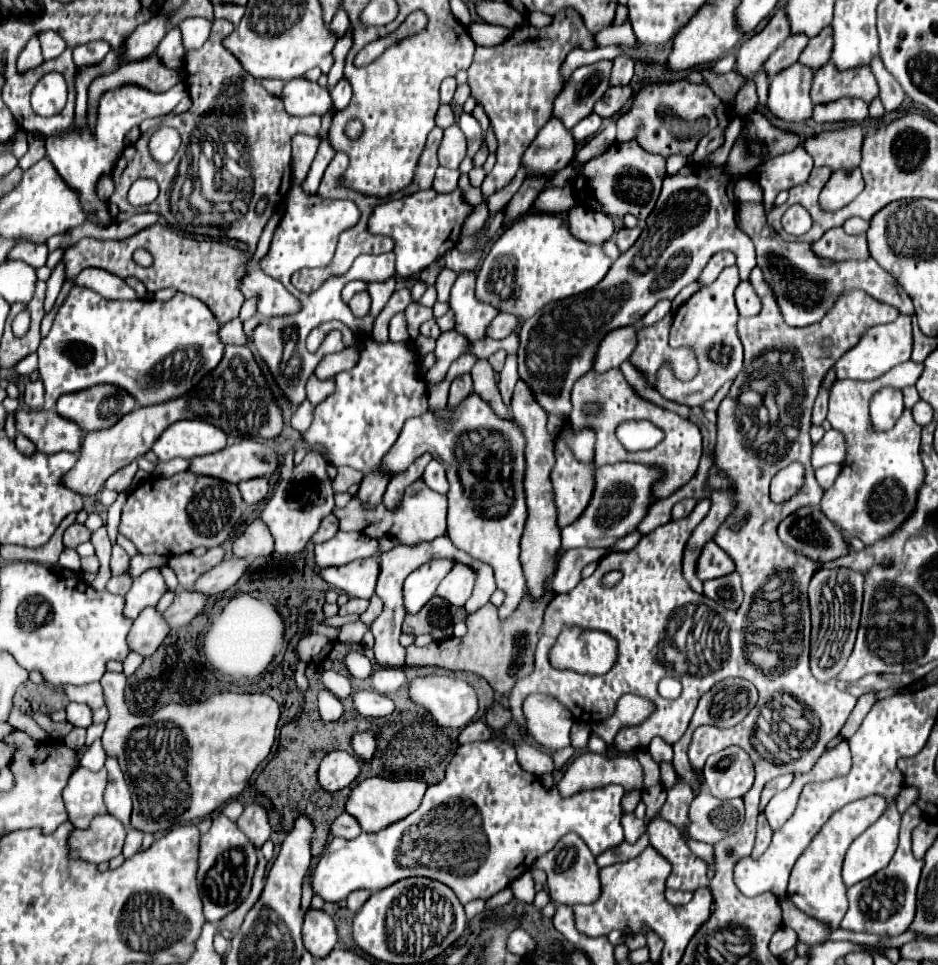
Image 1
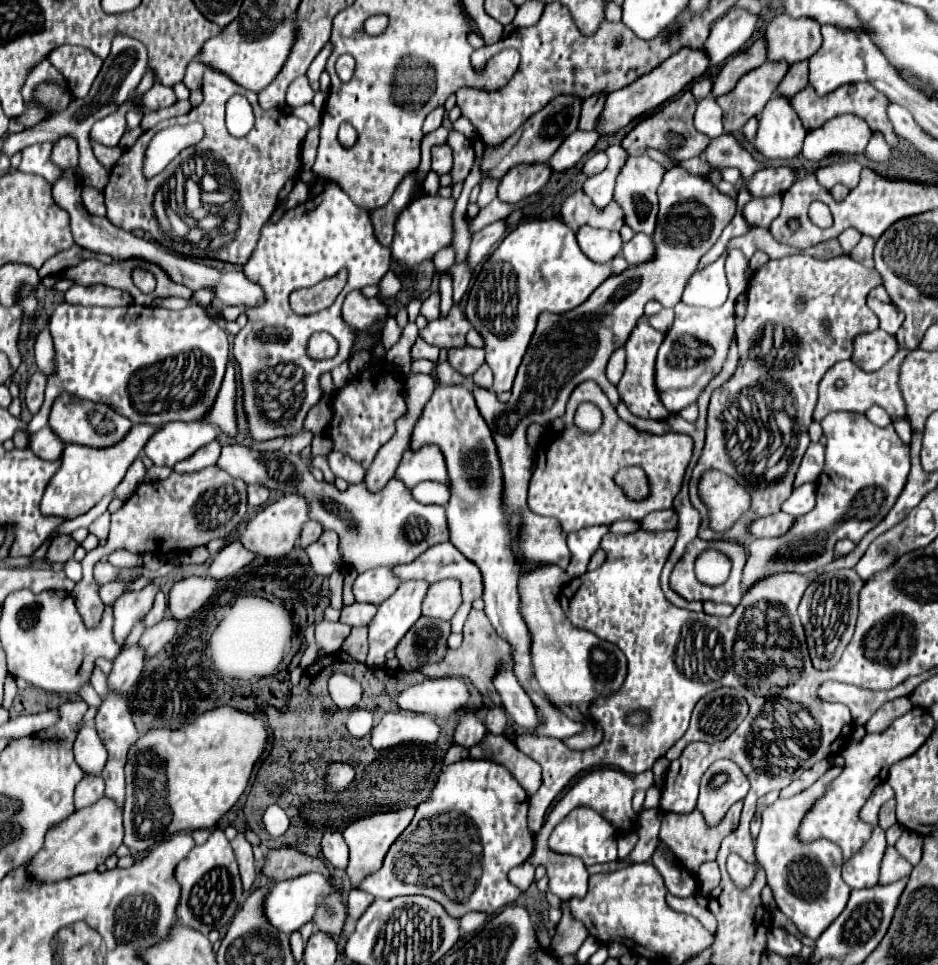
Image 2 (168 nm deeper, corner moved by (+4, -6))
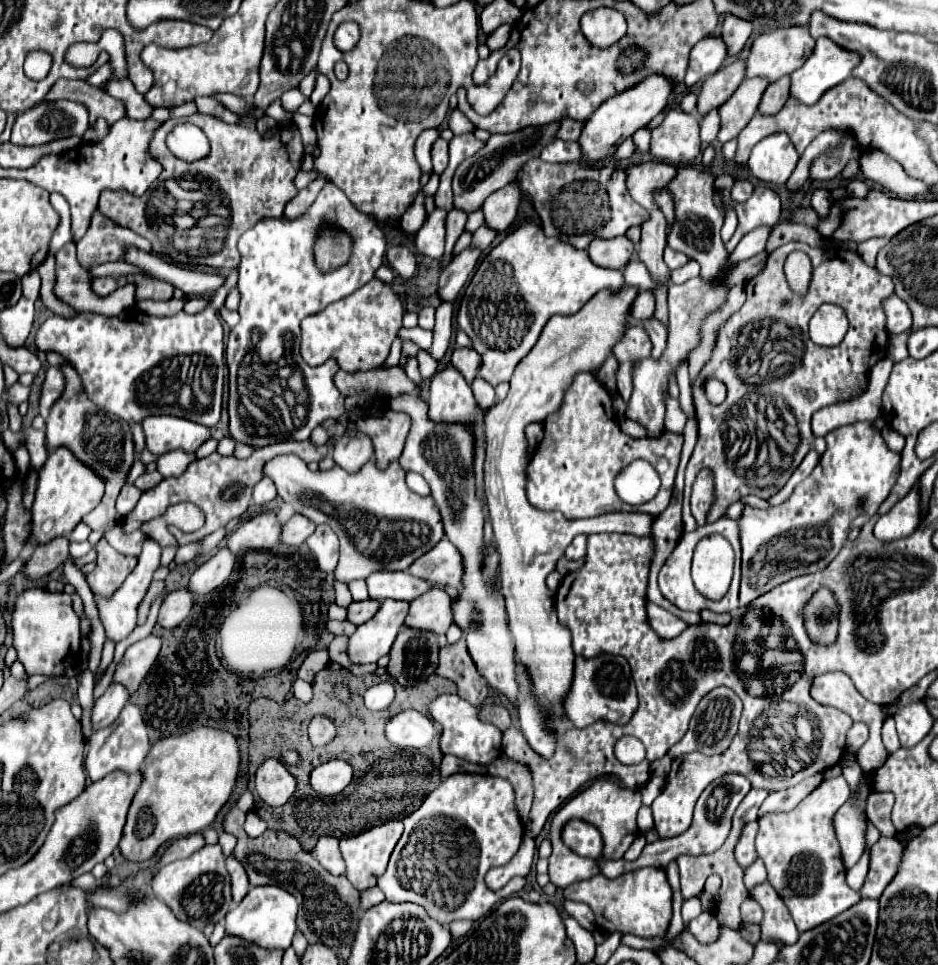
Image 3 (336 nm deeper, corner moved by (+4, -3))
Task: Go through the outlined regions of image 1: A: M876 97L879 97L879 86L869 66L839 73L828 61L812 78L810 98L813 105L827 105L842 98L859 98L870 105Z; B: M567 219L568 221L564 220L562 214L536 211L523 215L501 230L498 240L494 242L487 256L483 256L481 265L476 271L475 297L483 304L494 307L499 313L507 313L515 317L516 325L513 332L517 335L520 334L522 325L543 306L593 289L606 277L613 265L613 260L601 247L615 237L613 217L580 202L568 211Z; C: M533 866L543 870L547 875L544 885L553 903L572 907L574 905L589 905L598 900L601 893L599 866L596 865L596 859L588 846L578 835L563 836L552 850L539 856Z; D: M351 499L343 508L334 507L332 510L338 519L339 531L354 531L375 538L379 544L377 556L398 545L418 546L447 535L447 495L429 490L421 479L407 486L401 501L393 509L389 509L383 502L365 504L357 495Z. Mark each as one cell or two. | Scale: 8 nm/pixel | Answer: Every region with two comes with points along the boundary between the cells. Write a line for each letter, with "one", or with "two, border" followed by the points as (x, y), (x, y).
A: one
B: two, border (567, 221), (568, 229), (572, 234), (582, 241), (600, 246)
C: one
D: one

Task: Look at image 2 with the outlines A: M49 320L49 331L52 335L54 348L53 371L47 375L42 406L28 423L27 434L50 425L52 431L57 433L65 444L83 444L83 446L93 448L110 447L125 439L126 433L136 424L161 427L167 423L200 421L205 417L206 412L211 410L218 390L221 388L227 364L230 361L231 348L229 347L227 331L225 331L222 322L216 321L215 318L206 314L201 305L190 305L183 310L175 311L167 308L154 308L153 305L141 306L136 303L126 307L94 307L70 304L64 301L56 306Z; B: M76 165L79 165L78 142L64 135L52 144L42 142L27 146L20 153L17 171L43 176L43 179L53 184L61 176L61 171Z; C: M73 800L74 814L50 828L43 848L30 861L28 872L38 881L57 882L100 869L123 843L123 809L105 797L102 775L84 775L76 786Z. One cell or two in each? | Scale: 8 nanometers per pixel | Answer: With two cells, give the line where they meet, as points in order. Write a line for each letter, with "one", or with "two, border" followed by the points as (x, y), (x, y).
A: two, border (49, 424), (50, 408), (63, 393), (92, 402), (105, 403), (133, 424)
B: two, border (52, 144), (50, 146), (49, 158), (61, 170)
C: two, border (104, 797), (89, 804), (75, 811)

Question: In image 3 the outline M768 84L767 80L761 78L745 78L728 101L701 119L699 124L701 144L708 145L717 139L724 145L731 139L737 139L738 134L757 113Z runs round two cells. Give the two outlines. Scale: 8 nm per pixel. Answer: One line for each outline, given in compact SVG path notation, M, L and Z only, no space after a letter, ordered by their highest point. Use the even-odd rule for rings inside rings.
M745 78L732 96L720 108L720 129L717 135L719 143L737 139L738 134L748 125L757 113L758 105L768 81L761 78Z
M718 110L707 113L707 116L701 119L699 124L699 137L701 144L708 145L717 139L720 129L720 116Z

